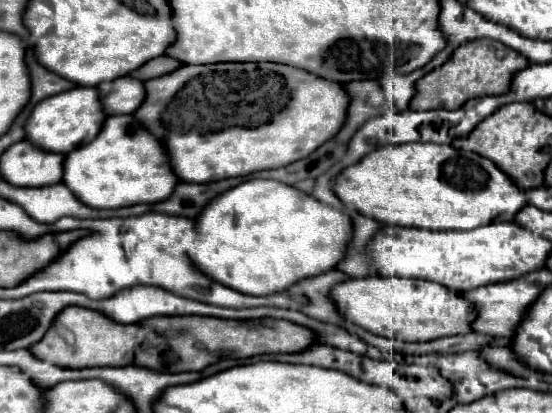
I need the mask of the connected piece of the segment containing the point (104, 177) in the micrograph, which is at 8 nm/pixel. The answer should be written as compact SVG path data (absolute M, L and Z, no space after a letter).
M132 115L106 117L98 137L64 157L62 183L92 209L120 209L136 203L158 203L170 197L178 177L172 173L166 149Z

